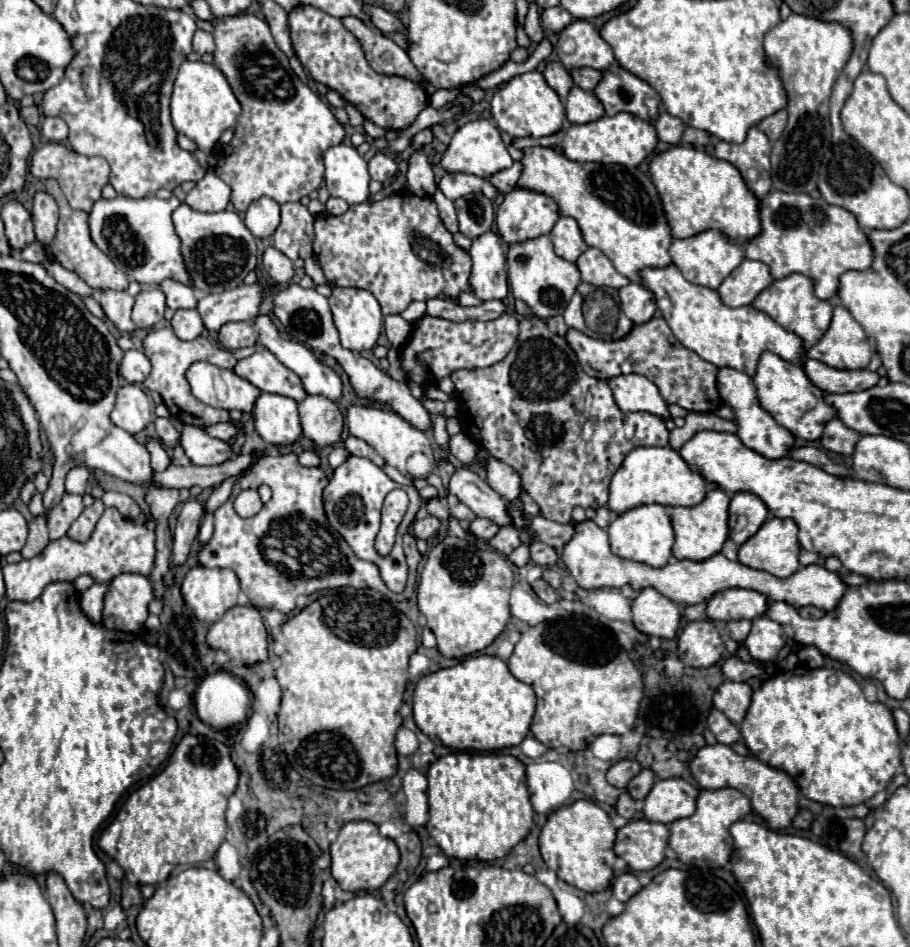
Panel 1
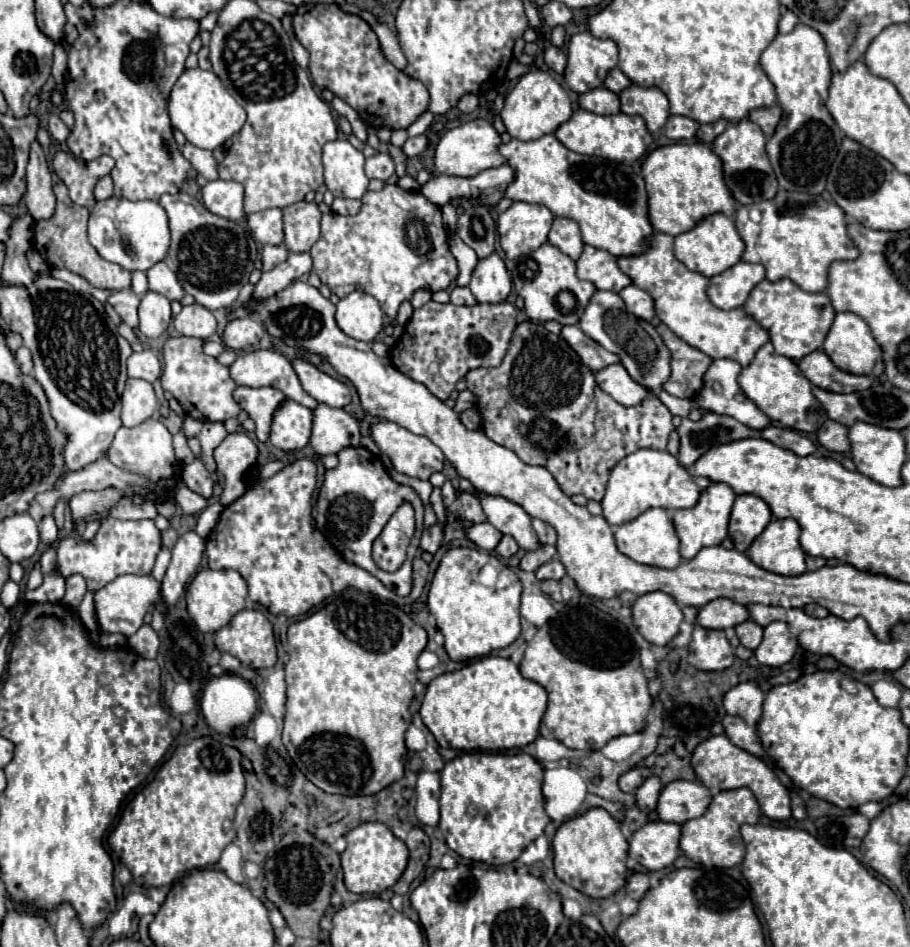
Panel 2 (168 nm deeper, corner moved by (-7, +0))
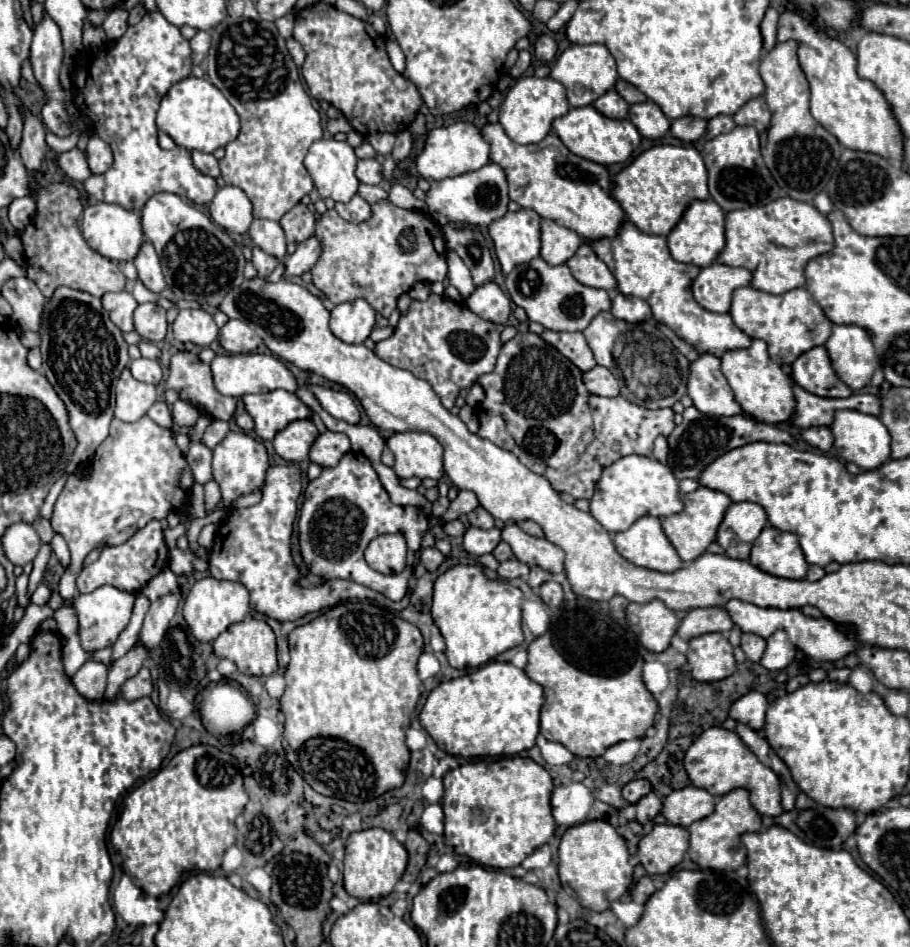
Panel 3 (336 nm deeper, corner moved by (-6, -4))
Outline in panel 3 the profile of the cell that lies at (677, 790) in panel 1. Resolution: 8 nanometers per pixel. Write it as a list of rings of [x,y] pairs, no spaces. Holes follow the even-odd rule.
[[[688,785],[684,789],[672,791],[666,797],[666,803],[662,807],[662,815],[668,819],[672,825],[682,825],[688,827],[698,819],[704,819],[714,811],[716,797],[710,795],[706,789]]]

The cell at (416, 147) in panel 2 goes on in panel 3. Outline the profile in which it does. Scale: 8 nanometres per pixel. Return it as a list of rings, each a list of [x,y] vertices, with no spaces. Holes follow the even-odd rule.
[[[404,129],[396,135],[396,143],[394,143],[394,149],[392,149],[392,159],[394,163],[400,163],[408,157],[410,153],[410,147],[412,147],[412,137],[410,137],[410,131]]]

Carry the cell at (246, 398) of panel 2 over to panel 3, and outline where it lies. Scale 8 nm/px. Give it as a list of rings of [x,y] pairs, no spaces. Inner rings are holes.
[[[270,391],[260,395],[244,395],[246,411],[256,423],[260,439],[270,441],[278,431],[296,419],[310,419],[310,407],[290,391]]]

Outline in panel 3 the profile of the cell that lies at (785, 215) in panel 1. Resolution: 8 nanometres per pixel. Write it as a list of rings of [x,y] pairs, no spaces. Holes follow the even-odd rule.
[[[782,197],[768,205],[752,205],[742,211],[728,211],[726,245],[716,263],[746,267],[752,273],[750,287],[778,295],[796,287],[804,287],[804,265],[832,247],[834,239],[828,219],[810,203]]]

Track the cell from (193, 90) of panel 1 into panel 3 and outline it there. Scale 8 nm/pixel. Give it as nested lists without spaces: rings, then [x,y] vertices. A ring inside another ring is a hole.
[[[188,77],[176,83],[162,99],[156,125],[160,131],[170,135],[176,145],[186,147],[188,151],[212,153],[218,147],[226,147],[240,133],[240,119],[228,99],[206,79]]]

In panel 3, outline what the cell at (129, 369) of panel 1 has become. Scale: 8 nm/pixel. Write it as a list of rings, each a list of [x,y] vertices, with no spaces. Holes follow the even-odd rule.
[[[136,359],[130,363],[130,371],[132,375],[142,381],[142,383],[150,383],[150,385],[158,385],[162,381],[162,367],[158,361],[154,359]]]

